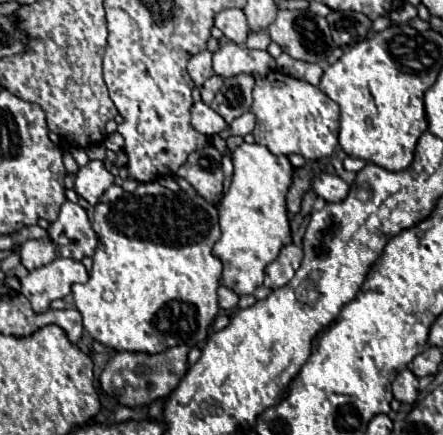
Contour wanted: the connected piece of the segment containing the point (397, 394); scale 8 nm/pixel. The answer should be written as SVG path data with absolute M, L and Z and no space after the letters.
M405 369L393 381L393 397L401 403L413 403L417 399L417 377Z

